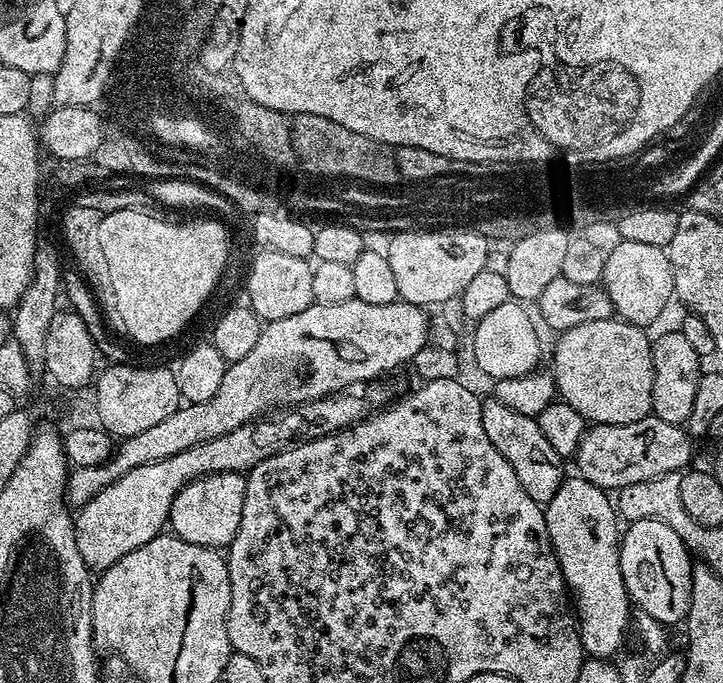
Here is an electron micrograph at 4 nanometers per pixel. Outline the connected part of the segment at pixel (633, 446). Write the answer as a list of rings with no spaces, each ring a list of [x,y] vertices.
[[[651,414],[638,418],[638,422],[592,424],[585,427],[576,447],[575,471],[586,482],[594,482],[594,486],[619,490],[634,486],[634,482],[646,482],[662,474],[687,469],[691,465],[688,463],[692,460],[692,444],[693,437],[681,425],[662,422],[662,418]]]

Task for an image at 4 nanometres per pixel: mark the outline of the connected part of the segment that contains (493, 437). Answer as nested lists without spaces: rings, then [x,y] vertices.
[[[488,398],[481,403],[482,427],[486,430],[486,438],[494,442],[494,450],[514,466],[514,474],[518,474],[518,482],[522,482],[522,490],[534,498],[534,502],[541,506],[548,504],[554,494],[558,494],[558,486],[566,478],[566,471],[562,465],[562,458],[546,442],[542,430],[534,416],[527,416],[504,406],[495,398]]]

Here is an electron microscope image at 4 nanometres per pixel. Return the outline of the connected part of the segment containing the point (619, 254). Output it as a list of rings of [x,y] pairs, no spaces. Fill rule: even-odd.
[[[620,240],[607,249],[604,258],[602,287],[610,294],[613,313],[628,324],[649,326],[674,300],[674,274],[670,270],[668,253],[658,246],[645,246],[643,242]]]

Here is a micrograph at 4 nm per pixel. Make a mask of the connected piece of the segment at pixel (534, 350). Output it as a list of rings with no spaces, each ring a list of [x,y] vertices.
[[[509,300],[502,303],[492,313],[486,314],[476,323],[474,338],[474,356],[480,372],[488,374],[495,381],[506,378],[524,376],[535,371],[539,367],[540,360],[540,336],[536,326],[528,314],[523,303]]]

